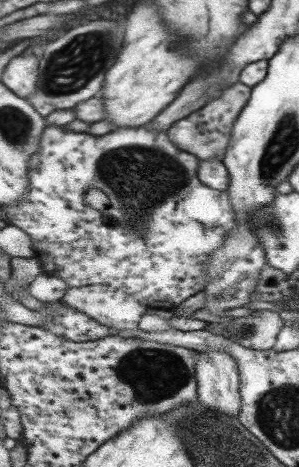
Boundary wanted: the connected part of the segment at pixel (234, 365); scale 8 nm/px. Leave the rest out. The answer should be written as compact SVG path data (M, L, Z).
M223 350L199 352L195 366L198 377L198 400L201 405L228 416L239 417L242 411L241 381L238 362Z

